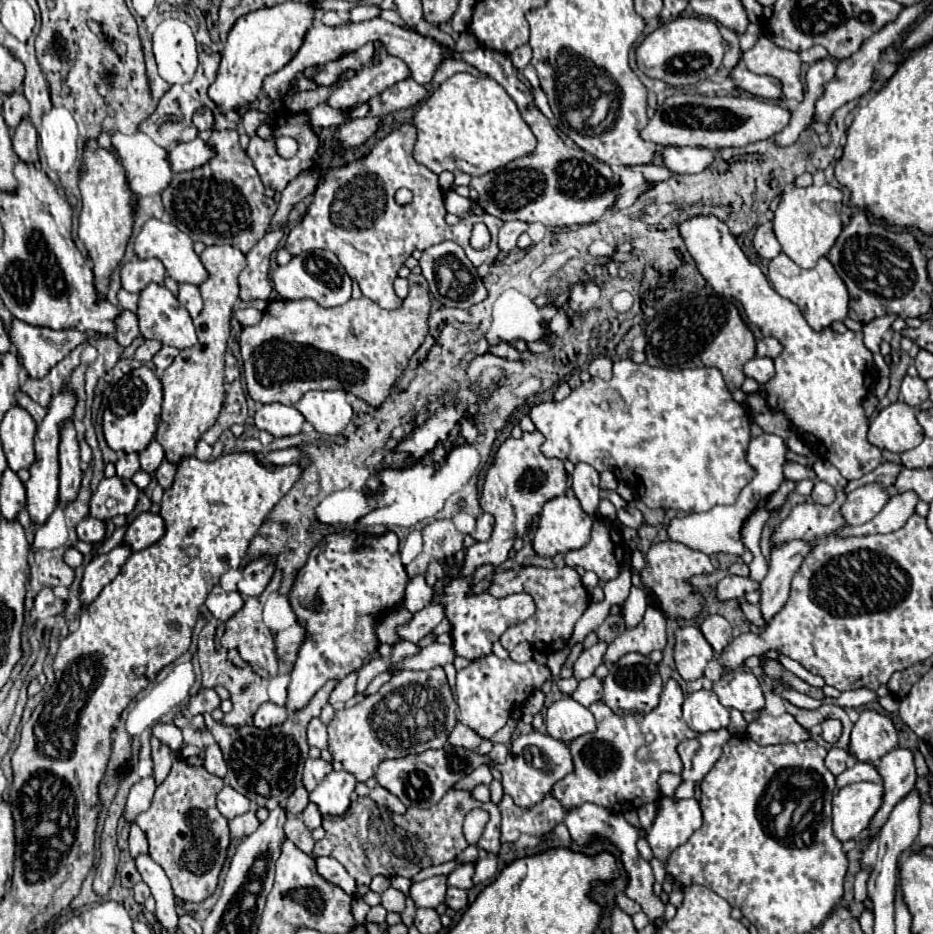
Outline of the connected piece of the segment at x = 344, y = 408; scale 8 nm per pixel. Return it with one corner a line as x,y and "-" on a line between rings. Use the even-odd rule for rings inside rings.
310,390
296,408
320,434
338,434
352,418
344,390

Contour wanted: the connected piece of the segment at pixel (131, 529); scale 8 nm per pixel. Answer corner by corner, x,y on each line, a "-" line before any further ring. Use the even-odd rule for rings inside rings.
144,512
128,524
122,542
126,546
130,546
132,552
140,552
140,550
152,546
154,542
158,542
162,536
164,536
162,518
154,516
150,512

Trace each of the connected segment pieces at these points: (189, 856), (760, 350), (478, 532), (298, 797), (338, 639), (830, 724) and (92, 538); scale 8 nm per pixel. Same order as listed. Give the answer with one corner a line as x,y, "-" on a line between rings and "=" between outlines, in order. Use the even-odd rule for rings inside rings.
176,758
168,778
156,788
150,808
138,814
134,820
134,824
138,824
148,838
152,860
164,868
166,876
172,882
172,890
176,898
182,898
184,902
202,902
216,890
218,874
222,870
226,850
230,844
228,820
216,808
216,796
222,788
224,788
224,780
208,774
204,768
190,768
182,758
=
760,338
756,340
756,356
768,356
776,358
782,352
782,346
776,338
=
482,514
478,518
478,524
476,524
476,530
470,534
474,540
478,542
486,542
492,534
492,526
494,526
494,518
490,514
=
298,786
292,796
286,800
286,814
288,816
294,816
294,814
300,814
304,808
308,806
308,792
304,786
=
356,532
330,534
310,552
308,562
298,572
290,592
290,604
298,622
310,632
310,638
302,644
290,674
288,710
296,712
306,708
312,696
328,680
342,680
352,670
362,668
376,658
376,620
380,620
384,610
402,602
406,584
408,576
400,562
398,538
392,532
382,538
360,538
-
358,544
364,544
366,548
354,552
354,546
=
826,718
824,722
822,722
822,738
826,740
826,742
836,742
838,738
840,738
840,734
842,734
842,722
840,720
836,720
836,718
=
86,516
86,518
82,518
82,520
78,522
76,532
78,532
78,540
88,542
88,544
98,544
98,542
104,540
106,526
104,526
102,520
92,518
92,516

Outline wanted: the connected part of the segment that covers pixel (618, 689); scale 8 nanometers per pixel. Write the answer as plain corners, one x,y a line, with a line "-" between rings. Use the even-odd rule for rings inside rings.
634,652
624,654
616,664
610,666
608,676
604,678
604,702
618,716
634,714
634,712
644,714
654,710
658,706
660,692
662,692
662,680
658,668
648,656
642,654
634,654

